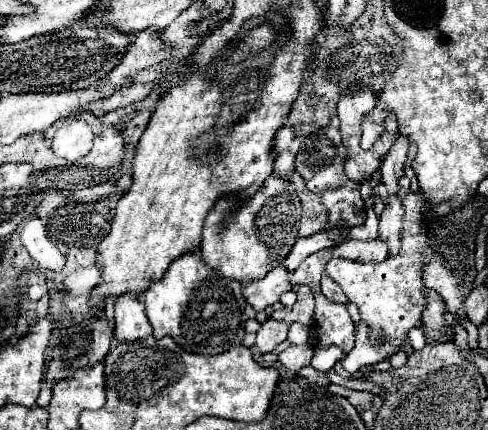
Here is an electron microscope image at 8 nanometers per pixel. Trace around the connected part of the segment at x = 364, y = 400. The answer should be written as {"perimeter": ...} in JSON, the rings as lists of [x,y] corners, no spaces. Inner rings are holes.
{"perimeter":[[[329,385],[327,389],[329,389],[331,393],[339,393],[339,395],[347,397],[359,413],[363,413],[365,409],[369,409],[369,407],[373,405],[373,399],[375,399],[373,393],[367,393],[367,391],[351,391],[351,389],[343,389],[343,387],[339,387],[339,385]]]}

